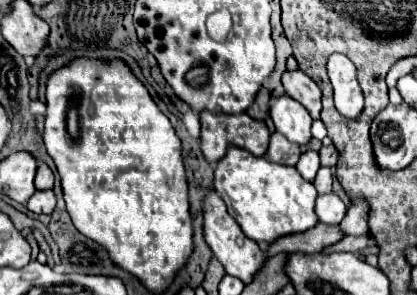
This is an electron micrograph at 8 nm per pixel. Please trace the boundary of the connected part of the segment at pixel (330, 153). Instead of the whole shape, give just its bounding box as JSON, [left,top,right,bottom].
[320,144,338,166]

